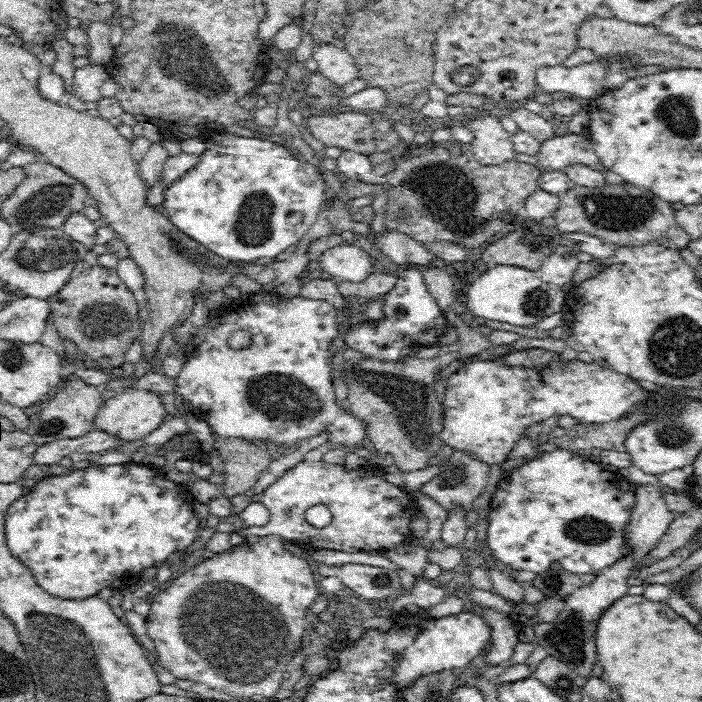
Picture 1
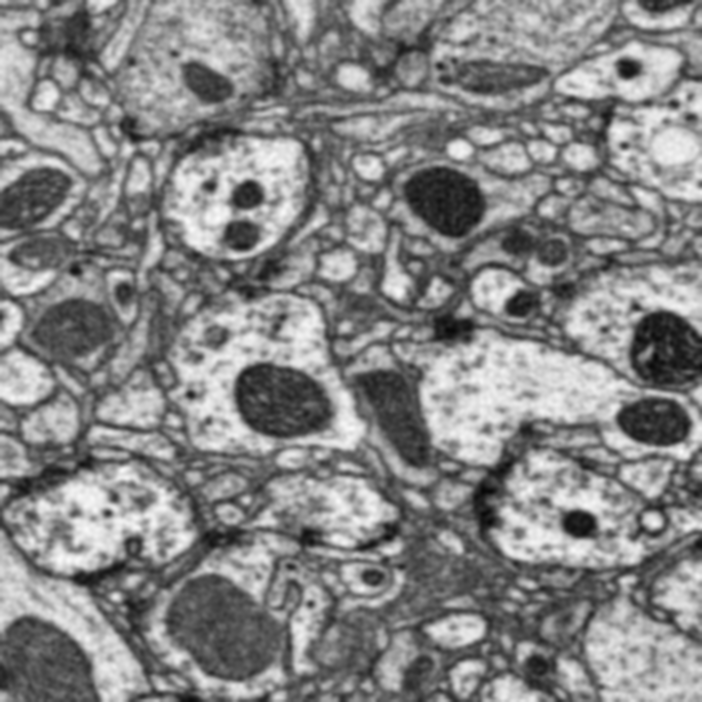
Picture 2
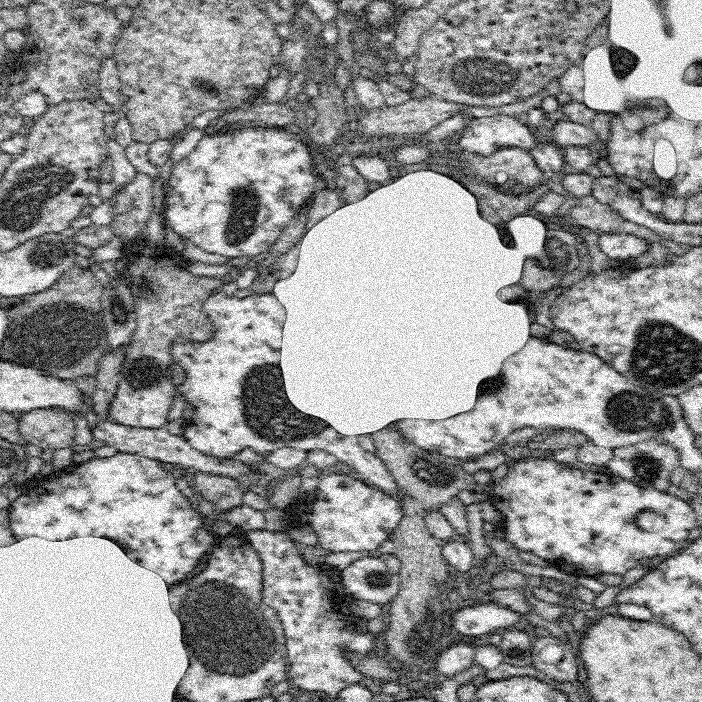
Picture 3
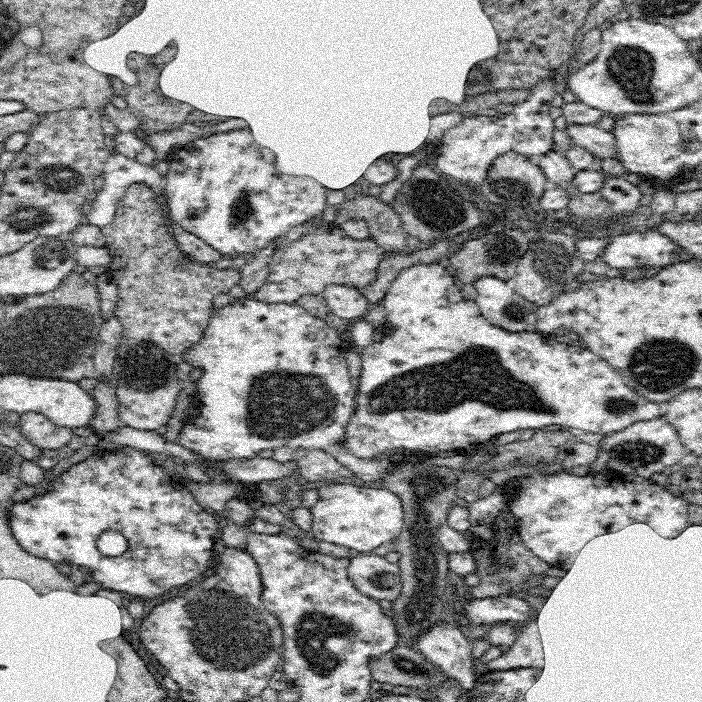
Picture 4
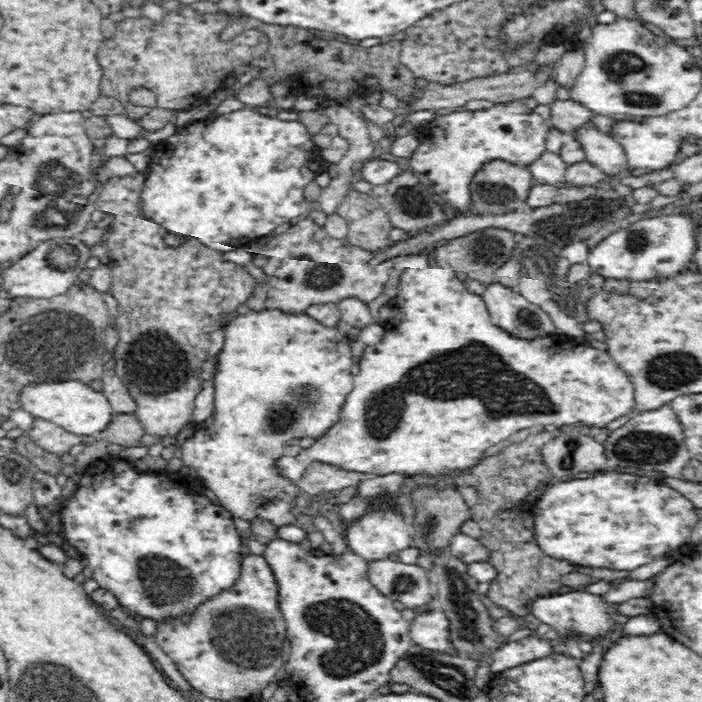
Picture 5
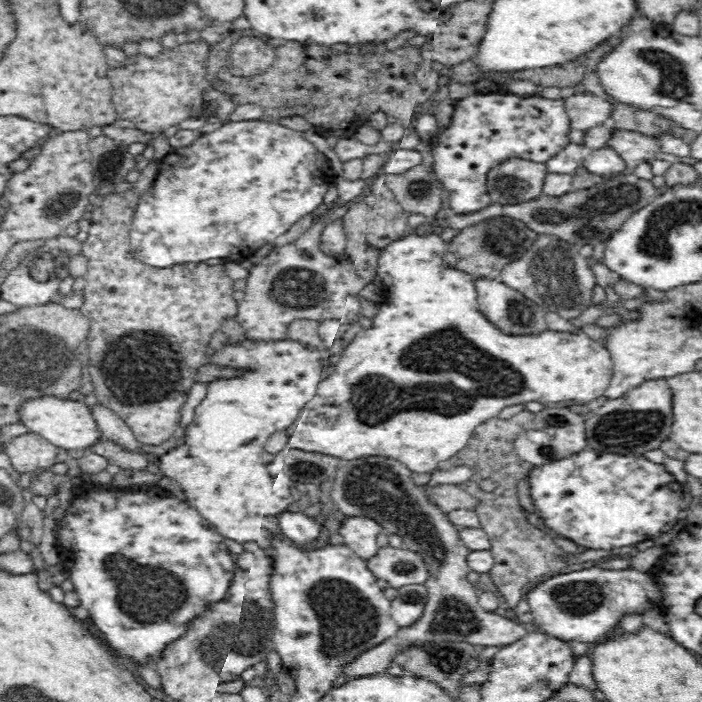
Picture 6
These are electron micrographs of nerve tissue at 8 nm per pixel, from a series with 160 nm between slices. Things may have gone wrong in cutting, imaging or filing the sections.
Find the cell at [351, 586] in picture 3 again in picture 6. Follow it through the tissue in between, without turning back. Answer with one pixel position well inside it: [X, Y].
[399, 567]

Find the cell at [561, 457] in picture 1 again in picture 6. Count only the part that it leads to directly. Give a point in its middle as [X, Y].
[599, 500]

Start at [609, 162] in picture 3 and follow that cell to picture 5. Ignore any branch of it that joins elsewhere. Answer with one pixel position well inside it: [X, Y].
[653, 145]

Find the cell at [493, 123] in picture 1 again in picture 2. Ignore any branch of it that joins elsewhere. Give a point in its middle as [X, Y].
[511, 161]

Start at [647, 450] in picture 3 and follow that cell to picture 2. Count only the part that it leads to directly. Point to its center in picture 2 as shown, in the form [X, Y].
[650, 477]

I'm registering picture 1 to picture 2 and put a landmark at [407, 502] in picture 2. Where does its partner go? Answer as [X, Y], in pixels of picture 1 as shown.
[418, 505]

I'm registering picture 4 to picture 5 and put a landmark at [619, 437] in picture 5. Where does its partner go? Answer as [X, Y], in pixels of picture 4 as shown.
[606, 435]

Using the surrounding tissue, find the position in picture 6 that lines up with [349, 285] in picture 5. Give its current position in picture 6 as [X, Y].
[332, 296]

